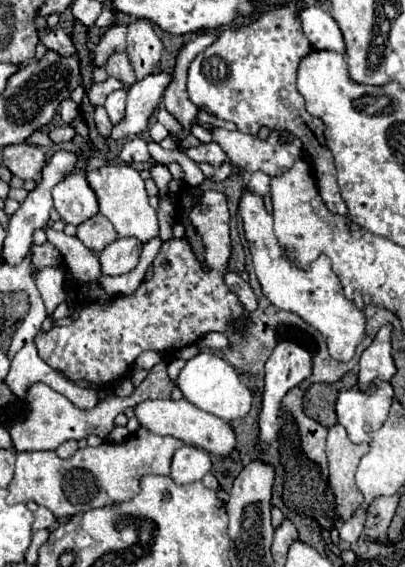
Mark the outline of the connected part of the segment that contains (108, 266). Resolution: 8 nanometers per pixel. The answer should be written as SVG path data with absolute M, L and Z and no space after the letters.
M118 238L100 252L100 266L104 274L118 276L132 272L140 260L144 242L138 238Z

